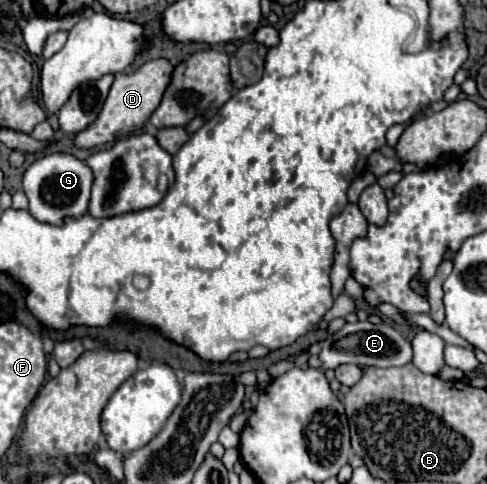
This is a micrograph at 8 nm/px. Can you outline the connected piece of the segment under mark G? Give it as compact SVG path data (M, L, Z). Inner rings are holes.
M50 153L36 159L24 173L22 189L30 201L30 213L44 223L60 223L64 217L80 217L88 211L90 191L94 183L92 169L68 153Z

